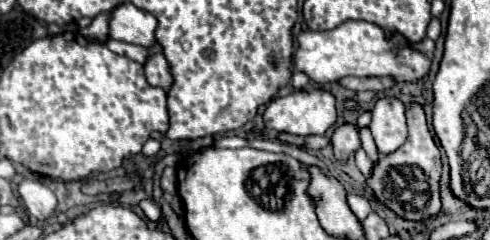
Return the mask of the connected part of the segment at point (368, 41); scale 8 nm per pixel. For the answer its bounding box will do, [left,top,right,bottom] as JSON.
[293,20,435,84]

